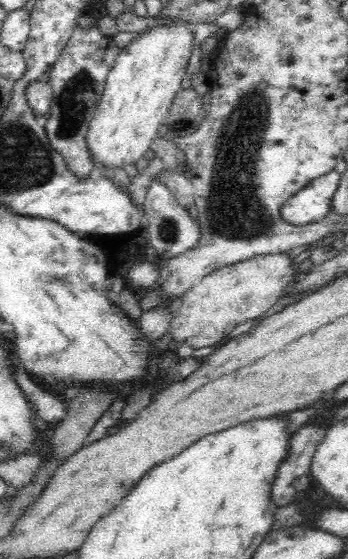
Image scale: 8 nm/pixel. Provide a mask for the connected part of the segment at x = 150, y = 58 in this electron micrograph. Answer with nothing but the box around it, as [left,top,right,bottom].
[85,20,193,169]

